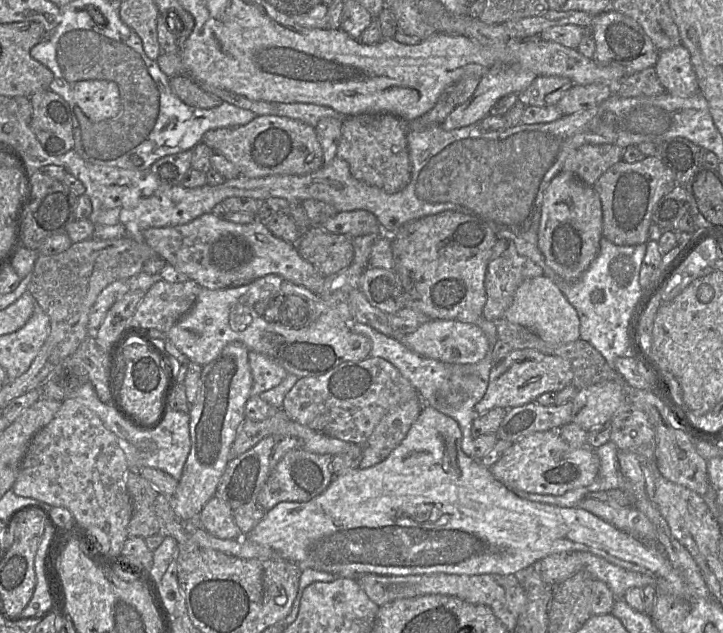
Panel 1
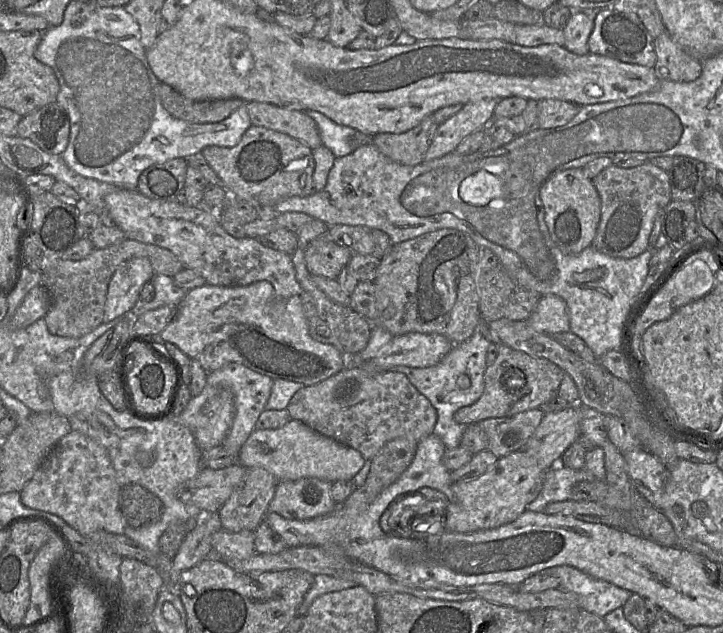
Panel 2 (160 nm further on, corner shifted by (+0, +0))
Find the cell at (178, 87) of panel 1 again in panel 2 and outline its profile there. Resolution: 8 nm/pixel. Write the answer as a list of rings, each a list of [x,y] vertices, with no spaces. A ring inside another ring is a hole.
[[[163,82],[159,83],[158,94],[163,107],[173,117],[197,124],[220,122],[245,103],[238,98],[191,100]]]

